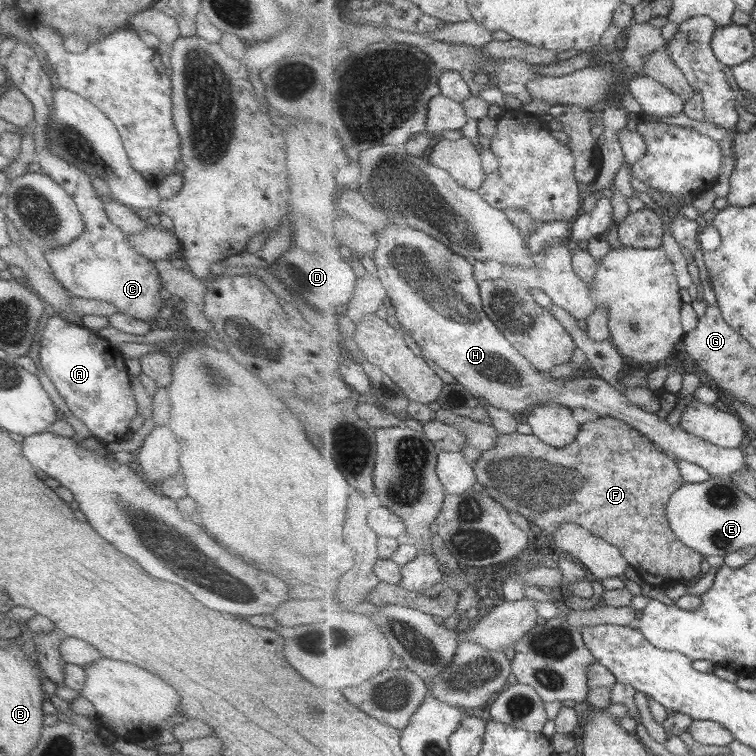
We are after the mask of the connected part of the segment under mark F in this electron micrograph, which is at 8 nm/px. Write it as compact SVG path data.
M600 416L598 419L586 421L581 424L581 430L579 431L576 441L562 449L543 443L543 441L534 434L519 434L517 431L510 434L501 434L499 440L497 440L497 446L491 448L491 450L483 451L483 456L481 457L477 465L473 468L478 477L478 482L484 487L484 490L487 490L497 502L506 506L510 511L515 510L515 512L520 512L523 516L548 533L553 535L553 532L557 532L559 526L561 526L563 522L581 524L583 528L591 530L593 534L599 534L599 538L607 538L607 542L610 542L613 546L619 547L619 550L621 550L627 561L630 562L630 566L637 572L638 576L651 586L668 588L679 585L684 581L692 583L700 577L701 570L703 570L701 566L703 566L704 554L687 546L687 544L675 534L675 531L671 528L669 519L667 519L667 502L670 502L673 493L677 492L677 490L686 483L683 482L683 478L681 478L679 464L677 464L675 456L670 456L667 452L662 451L650 438L647 438L639 429L635 429L635 427L632 427L629 423L613 416Z

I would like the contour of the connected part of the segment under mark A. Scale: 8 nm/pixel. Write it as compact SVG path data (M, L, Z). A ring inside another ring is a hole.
M51 316L41 332L41 347L39 348L39 366L67 408L73 412L75 418L81 420L100 442L121 441L129 430L129 422L137 414L136 403L131 392L127 369L123 356L118 350L109 344L105 338L101 338L95 331L88 330L83 325L72 324L63 318Z

